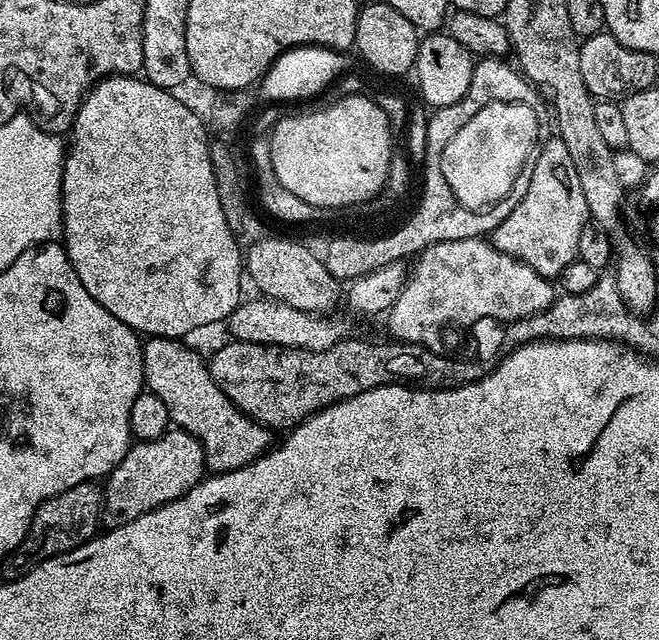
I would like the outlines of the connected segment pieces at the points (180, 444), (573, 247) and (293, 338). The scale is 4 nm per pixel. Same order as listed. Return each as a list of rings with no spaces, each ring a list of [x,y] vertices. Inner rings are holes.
[[[173,427],[153,440],[141,440],[128,449],[126,458],[103,481],[105,525],[115,526],[134,522],[142,514],[174,502],[189,492],[195,484],[205,479],[204,451],[188,432]]]
[[[549,135],[540,145],[538,162],[534,166],[534,174],[530,174],[530,186],[526,186],[526,194],[510,214],[506,214],[504,221],[490,233],[490,242],[502,254],[510,254],[515,260],[526,262],[538,274],[549,278],[559,277],[570,262],[574,262],[579,254],[579,239],[589,227],[590,219],[586,198],[582,195],[582,186],[578,183],[578,170],[574,170],[574,162],[566,151],[566,142],[562,142],[559,136]]]
[[[267,298],[245,299],[233,310],[230,317],[231,335],[237,340],[270,344],[273,348],[305,348],[311,352],[330,350],[330,346],[340,343],[340,324],[328,314],[299,312],[294,306],[286,306],[278,300]]]

